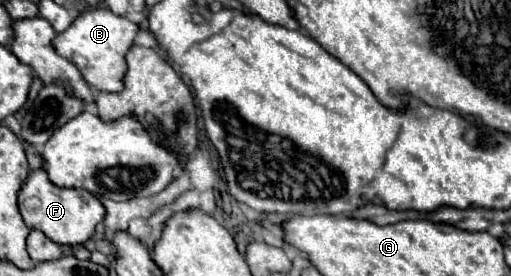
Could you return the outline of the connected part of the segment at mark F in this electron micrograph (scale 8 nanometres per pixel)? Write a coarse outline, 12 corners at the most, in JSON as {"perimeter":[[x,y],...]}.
{"perimeter":[[29,173],[19,209],[57,245],[85,243],[105,217],[85,189]]}

